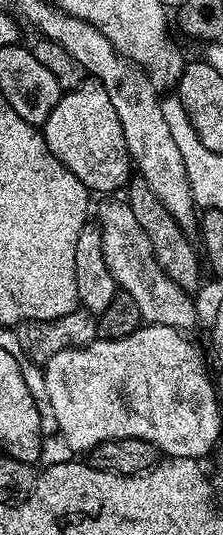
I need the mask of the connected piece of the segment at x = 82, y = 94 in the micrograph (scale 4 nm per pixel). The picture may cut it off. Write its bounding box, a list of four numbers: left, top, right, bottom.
[41,84,133,196]

